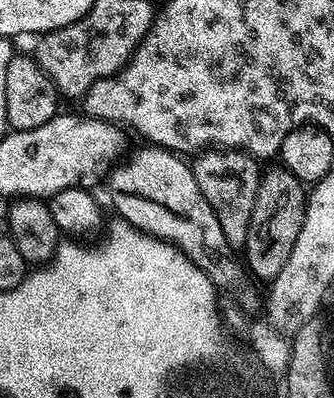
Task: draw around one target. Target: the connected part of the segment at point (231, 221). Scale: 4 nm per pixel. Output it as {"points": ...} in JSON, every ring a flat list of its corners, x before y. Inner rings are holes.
{"points":[[205,149,194,159,197,160,191,163,193,176,203,197,207,197,207,205,211,205,215,217,219,217,223,233,234,244,244,244,251,209,255,209,255,193,262,176,262,172,257,171,258,160,240,149]]}

